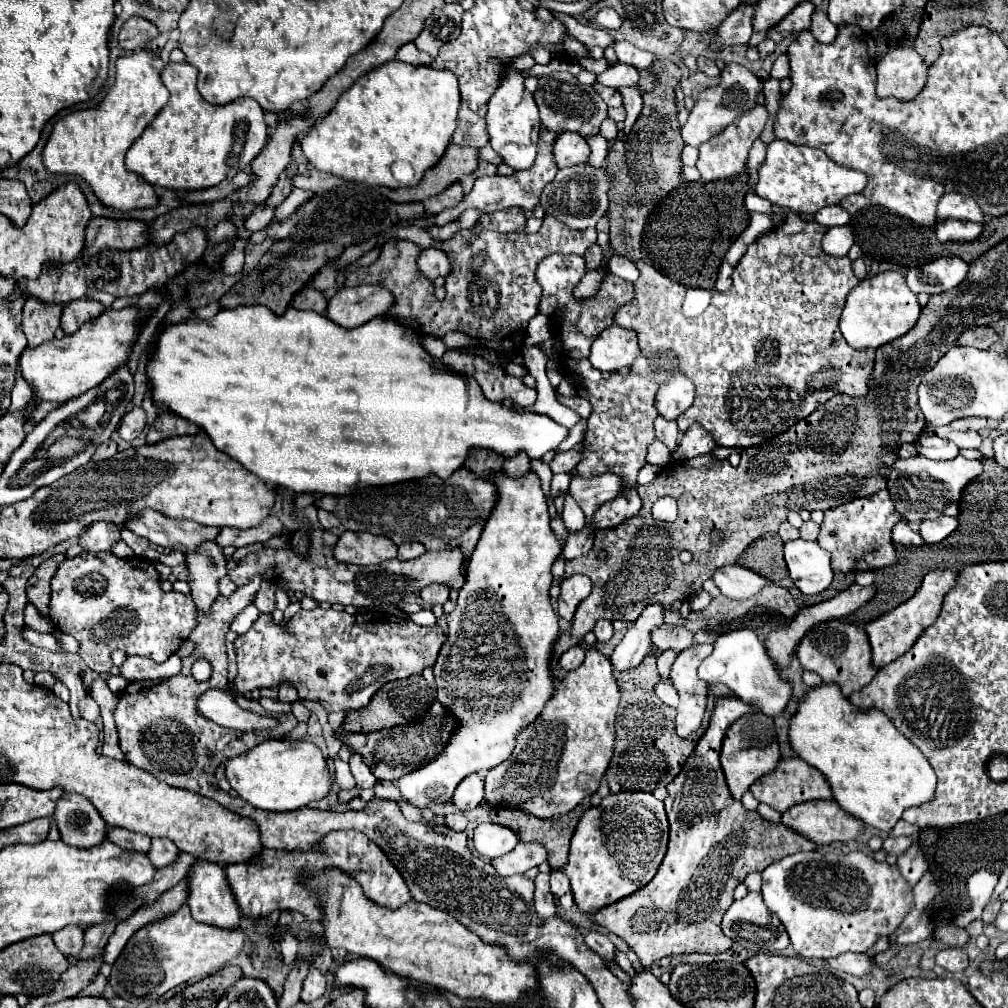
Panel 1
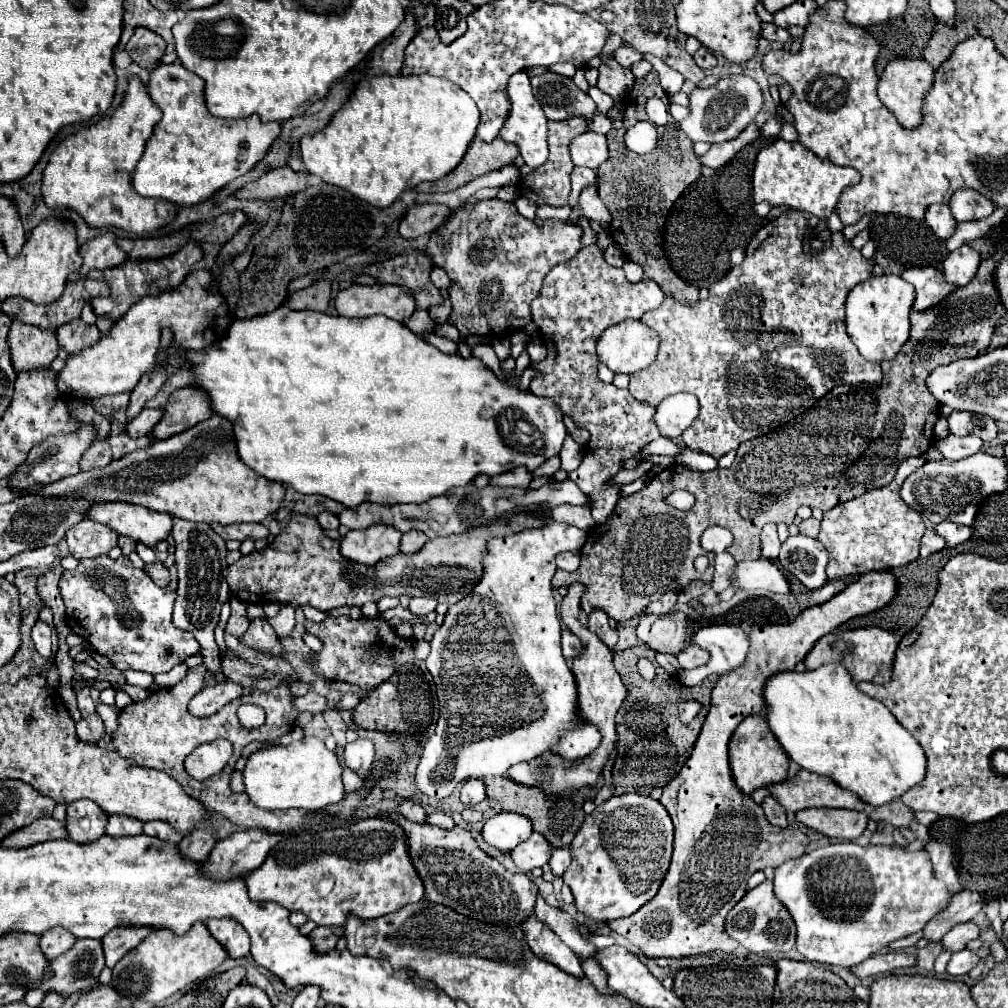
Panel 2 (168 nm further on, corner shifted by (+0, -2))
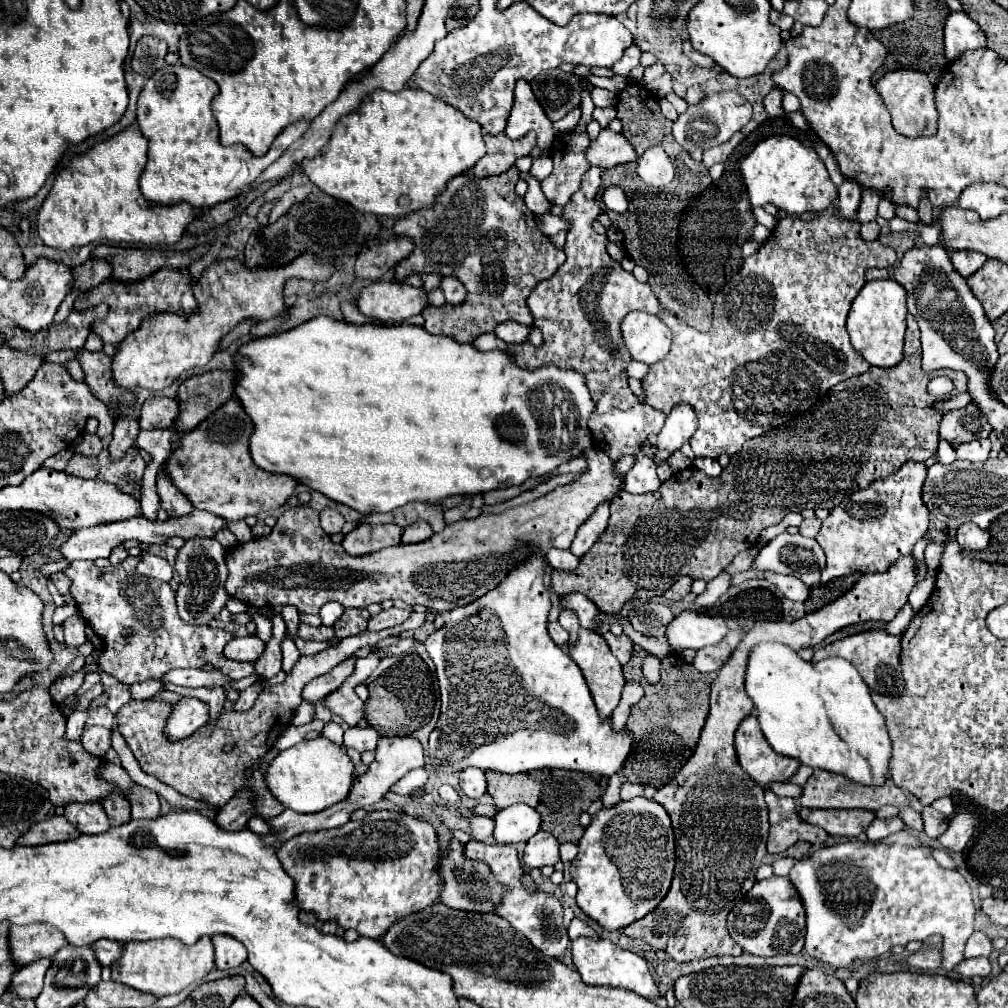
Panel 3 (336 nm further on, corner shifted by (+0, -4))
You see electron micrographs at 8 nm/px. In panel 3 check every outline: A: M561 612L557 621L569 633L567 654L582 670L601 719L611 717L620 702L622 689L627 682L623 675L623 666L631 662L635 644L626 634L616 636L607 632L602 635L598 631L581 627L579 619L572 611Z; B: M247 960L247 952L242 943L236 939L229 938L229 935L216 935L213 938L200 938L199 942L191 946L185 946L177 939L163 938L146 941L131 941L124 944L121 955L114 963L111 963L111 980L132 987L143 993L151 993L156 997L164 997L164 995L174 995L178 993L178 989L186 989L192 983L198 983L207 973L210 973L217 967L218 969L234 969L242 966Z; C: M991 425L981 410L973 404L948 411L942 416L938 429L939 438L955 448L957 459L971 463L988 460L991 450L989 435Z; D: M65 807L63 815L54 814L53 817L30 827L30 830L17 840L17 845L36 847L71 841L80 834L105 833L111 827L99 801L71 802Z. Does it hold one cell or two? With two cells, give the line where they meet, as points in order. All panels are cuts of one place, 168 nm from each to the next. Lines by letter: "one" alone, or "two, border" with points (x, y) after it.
A: two, border (603, 635), (611, 652), (623, 665)
B: two, border (211, 938), (213, 952), (215, 966)
C: two, border (987, 438), (974, 438), (954, 447)
D: two, border (63, 814), (72, 824), (81, 833)

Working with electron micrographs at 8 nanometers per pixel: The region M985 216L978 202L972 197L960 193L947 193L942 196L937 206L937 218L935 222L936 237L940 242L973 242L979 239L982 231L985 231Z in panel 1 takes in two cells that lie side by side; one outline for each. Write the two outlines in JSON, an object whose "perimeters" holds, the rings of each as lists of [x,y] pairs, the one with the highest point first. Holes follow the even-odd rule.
{"perimeters":[[[[947,193],[939,200],[936,221],[943,219],[958,219],[982,224],[985,224],[986,220],[978,202],[960,193]]],[[[943,219],[935,222],[936,237],[940,242],[973,242],[979,239],[984,224],[958,219]]]]}

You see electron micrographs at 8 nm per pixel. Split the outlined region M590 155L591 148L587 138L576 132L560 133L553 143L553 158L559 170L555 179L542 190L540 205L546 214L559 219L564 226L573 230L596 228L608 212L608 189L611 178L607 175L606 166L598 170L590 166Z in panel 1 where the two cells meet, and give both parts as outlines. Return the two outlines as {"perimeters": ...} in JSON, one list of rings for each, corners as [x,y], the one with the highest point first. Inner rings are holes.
{"perimeters":[[[[576,132],[560,133],[553,143],[553,158],[559,168],[583,165],[583,163],[589,162],[590,155],[591,148],[587,138]]],[[[586,162],[583,165],[559,168],[555,179],[542,190],[540,205],[546,214],[559,219],[564,226],[571,227],[573,230],[596,228],[598,222],[608,212],[610,182],[611,178],[607,175],[606,166],[596,170]]]]}

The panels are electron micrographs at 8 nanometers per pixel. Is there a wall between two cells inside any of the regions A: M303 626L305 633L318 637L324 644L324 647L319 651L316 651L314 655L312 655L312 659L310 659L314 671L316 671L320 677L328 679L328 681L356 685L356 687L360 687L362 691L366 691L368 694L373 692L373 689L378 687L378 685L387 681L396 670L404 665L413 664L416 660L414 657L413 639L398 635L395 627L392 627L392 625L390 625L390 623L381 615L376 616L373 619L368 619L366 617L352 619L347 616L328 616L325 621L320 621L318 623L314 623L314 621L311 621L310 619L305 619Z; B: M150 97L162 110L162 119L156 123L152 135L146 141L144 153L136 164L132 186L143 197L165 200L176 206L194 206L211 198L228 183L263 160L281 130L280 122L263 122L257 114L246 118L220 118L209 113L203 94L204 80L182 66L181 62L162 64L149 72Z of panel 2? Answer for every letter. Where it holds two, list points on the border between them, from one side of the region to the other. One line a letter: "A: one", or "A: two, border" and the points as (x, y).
A: one
B: one

